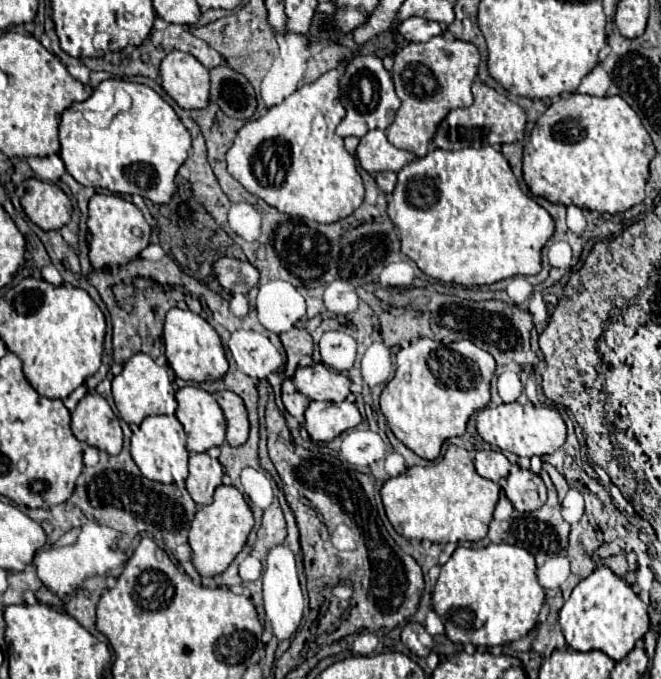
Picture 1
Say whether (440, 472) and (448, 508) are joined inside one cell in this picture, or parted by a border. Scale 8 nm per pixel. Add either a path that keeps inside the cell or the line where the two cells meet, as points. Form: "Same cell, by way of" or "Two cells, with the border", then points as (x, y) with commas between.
Same cell, by way of (448, 491)

